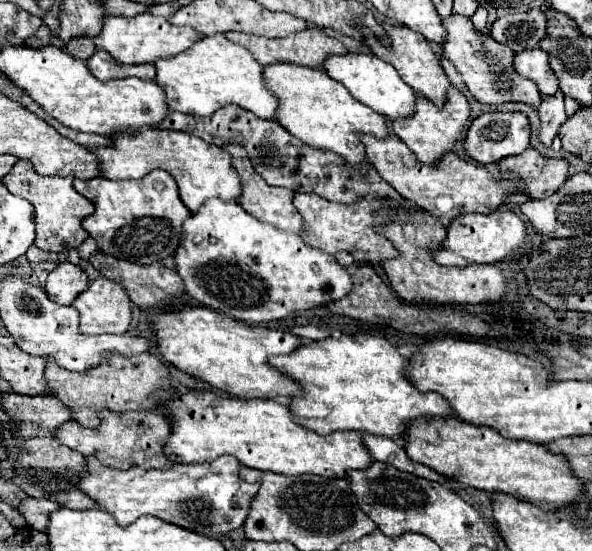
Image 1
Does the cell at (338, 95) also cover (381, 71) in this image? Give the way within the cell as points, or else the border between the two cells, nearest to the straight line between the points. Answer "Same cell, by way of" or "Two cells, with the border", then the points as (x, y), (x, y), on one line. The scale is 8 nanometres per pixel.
Two cells, with the border (321, 69), (332, 80), (343, 84), (358, 102), (368, 106), (368, 108), (371, 108), (378, 114), (383, 114), (389, 121)

